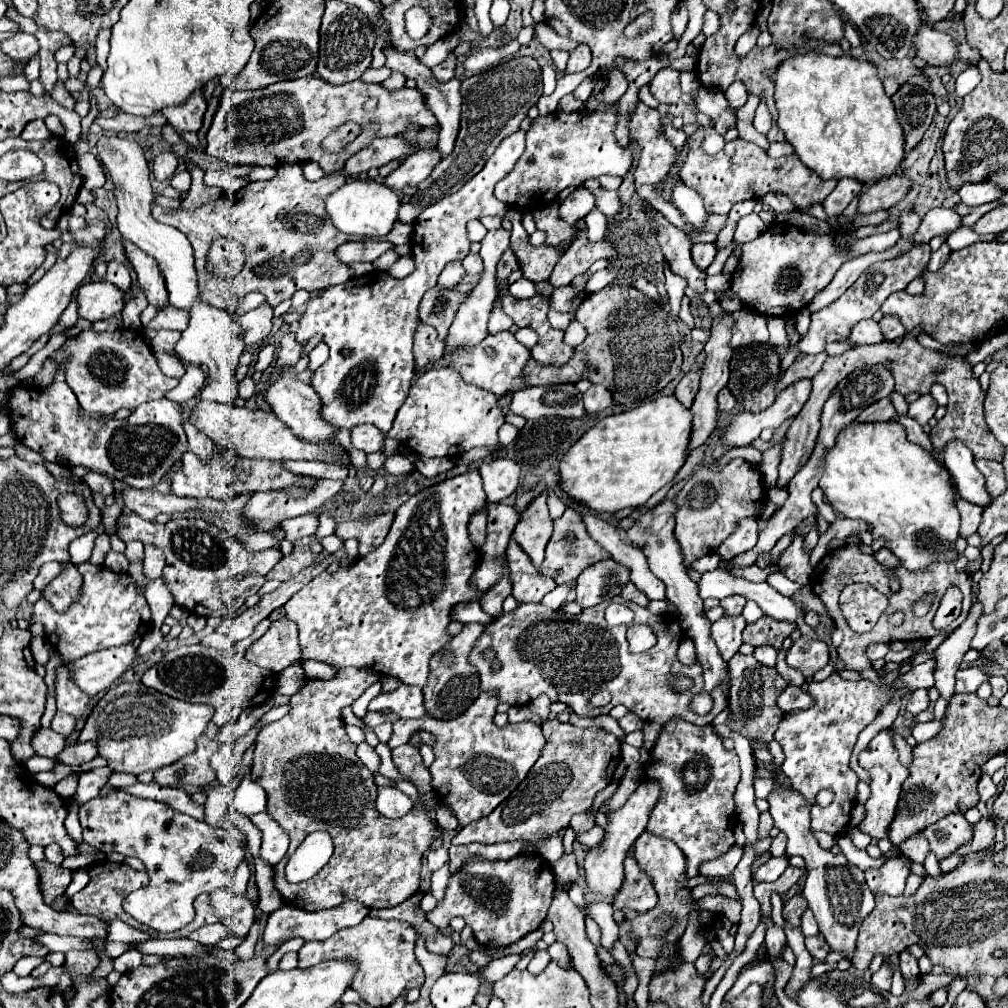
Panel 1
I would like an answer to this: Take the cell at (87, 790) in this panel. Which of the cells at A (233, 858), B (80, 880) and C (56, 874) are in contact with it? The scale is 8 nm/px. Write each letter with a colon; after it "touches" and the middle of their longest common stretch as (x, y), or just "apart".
A: touches (87, 800)
B: apart
C: apart

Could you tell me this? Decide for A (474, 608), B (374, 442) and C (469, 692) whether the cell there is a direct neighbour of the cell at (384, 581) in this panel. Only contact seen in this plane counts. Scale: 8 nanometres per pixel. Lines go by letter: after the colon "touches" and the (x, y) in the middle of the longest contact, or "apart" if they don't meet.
A: touches (458, 604)
B: apart
C: touches (430, 657)

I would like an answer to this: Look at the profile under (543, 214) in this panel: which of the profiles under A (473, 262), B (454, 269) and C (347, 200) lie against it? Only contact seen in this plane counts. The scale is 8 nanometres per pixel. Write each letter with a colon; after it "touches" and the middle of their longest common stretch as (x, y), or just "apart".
A: apart
B: apart
C: apart

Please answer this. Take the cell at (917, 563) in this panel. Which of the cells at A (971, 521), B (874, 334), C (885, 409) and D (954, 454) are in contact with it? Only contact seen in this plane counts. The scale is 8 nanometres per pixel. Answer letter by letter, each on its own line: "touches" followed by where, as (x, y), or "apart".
A: touches (959, 515)
B: apart
C: touches (874, 421)
D: touches (951, 477)

